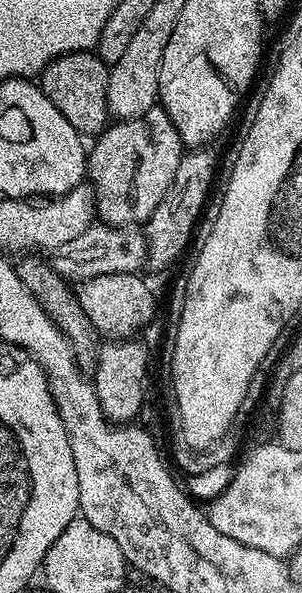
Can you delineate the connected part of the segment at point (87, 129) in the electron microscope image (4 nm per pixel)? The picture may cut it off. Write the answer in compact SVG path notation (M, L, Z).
M83 51L81 53L61 53L46 64L45 69L40 74L40 88L43 93L52 99L52 107L72 123L72 127L79 135L97 135L106 128L108 124L108 110L106 108L106 87L110 70L94 51Z

